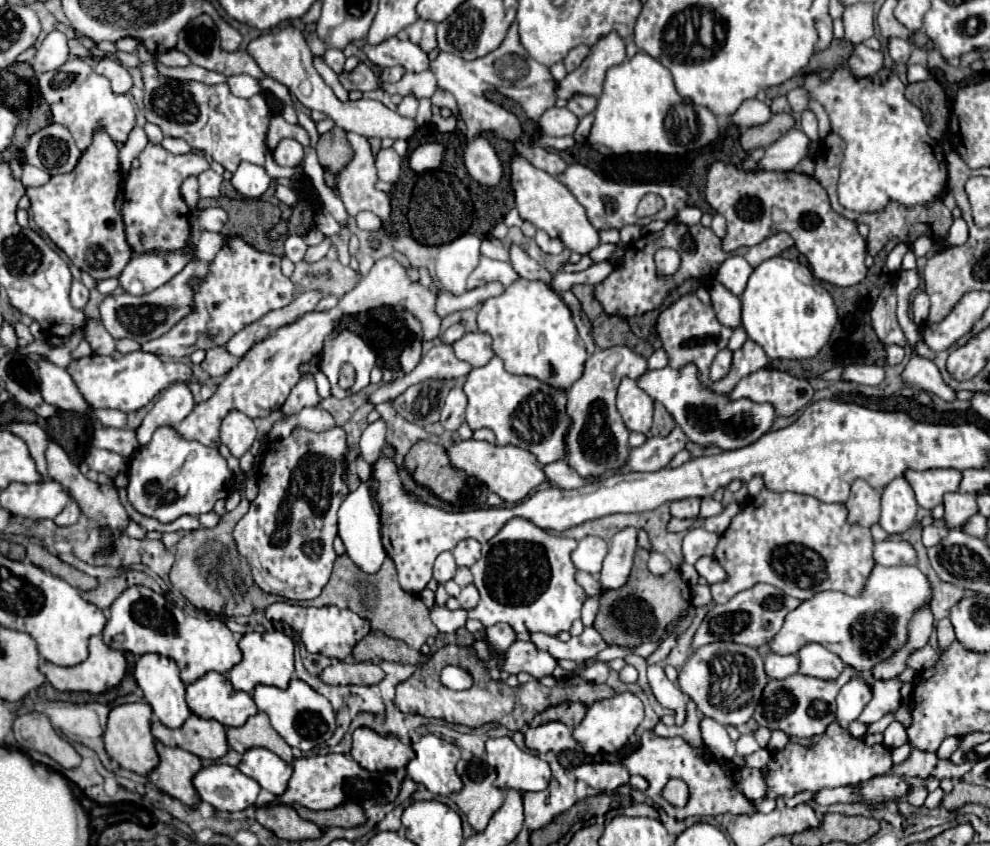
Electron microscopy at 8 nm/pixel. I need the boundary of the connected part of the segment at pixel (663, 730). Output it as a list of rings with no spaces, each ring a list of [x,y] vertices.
[[[691,699],[687,702],[686,710],[688,713],[683,727],[673,725],[673,727],[669,729],[669,727],[665,727],[665,725],[659,721],[659,723],[655,725],[655,727],[657,727],[657,735],[659,735],[659,733],[661,733],[661,735],[665,735],[665,737],[675,737],[675,735],[681,735],[681,737],[685,737],[691,745],[695,745],[695,747],[703,747],[703,749],[705,749],[699,727],[700,717],[697,713],[697,707]]]

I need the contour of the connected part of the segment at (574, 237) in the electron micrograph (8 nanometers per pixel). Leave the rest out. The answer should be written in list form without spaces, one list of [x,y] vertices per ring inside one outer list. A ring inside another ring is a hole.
[[[515,155],[511,159],[511,187],[515,193],[515,207],[521,219],[531,221],[537,229],[547,231],[551,237],[559,237],[565,243],[565,247],[569,247],[575,253],[587,255],[593,247],[599,245],[597,231],[587,221],[585,209],[577,203],[571,191],[547,171],[533,167],[523,155]]]

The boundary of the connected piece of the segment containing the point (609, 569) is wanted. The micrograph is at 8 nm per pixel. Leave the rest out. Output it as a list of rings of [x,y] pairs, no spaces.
[[[627,527],[625,531],[619,531],[617,535],[613,535],[609,553],[599,573],[599,583],[603,591],[621,589],[627,583],[633,567],[635,549],[637,549],[637,531],[633,527]]]

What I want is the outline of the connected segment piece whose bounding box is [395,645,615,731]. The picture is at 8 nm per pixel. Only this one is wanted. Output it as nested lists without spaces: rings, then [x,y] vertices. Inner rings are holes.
[[[445,645],[433,653],[433,657],[417,667],[417,671],[397,687],[395,693],[395,705],[403,713],[419,713],[425,717],[435,717],[435,719],[445,719],[447,723],[459,723],[467,727],[481,727],[485,723],[501,723],[511,731],[521,731],[523,725],[533,721],[533,717],[547,707],[565,703],[565,701],[579,701],[583,705],[593,705],[599,699],[613,697],[615,691],[605,685],[605,683],[577,683],[569,687],[545,687],[539,681],[517,685],[517,687],[507,687],[503,681],[493,681],[489,673],[485,671],[485,665],[475,659],[473,651],[469,647],[457,647],[457,645]],[[445,665],[455,665],[471,673],[473,685],[465,691],[453,691],[441,685],[437,675]]]

